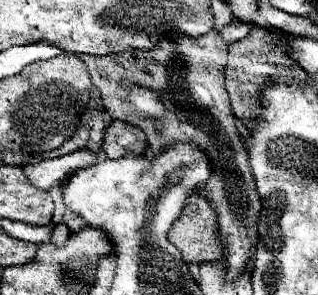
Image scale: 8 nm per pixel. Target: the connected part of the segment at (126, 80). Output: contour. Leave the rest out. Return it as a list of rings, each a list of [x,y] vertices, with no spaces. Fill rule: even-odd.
[[[211,32],[201,38],[189,38],[181,34],[171,34],[169,40],[159,42],[149,52],[127,52],[111,56],[81,56],[89,68],[93,86],[101,92],[105,112],[111,118],[127,120],[139,126],[147,140],[149,150],[157,154],[163,146],[187,140],[201,144],[211,158],[213,178],[199,188],[201,196],[213,202],[219,218],[219,232],[225,238],[225,258],[229,264],[229,276],[237,276],[239,270],[253,260],[259,234],[257,220],[261,210],[261,200],[253,184],[253,174],[249,166],[247,152],[243,150],[241,130],[237,118],[233,116],[229,96],[225,90],[225,66],[227,66],[227,44],[219,32]],[[139,84],[141,88],[151,88],[159,92],[159,100],[165,114],[159,120],[153,116],[139,116],[131,104],[127,104],[127,92]]]

